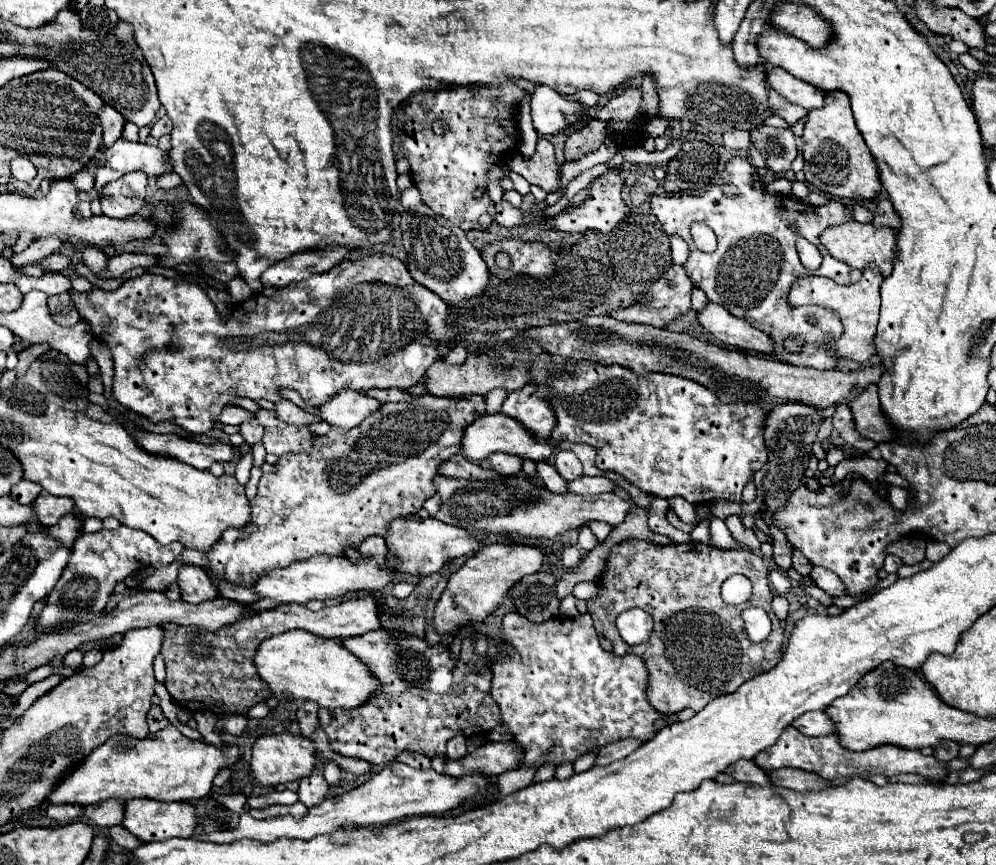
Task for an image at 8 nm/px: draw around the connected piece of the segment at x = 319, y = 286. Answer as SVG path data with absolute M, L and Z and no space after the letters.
M372 254L372 256L356 260L356 262L342 262L342 264L334 266L332 270L328 270L324 274L314 274L308 280L302 280L298 284L290 284L286 288L280 288L270 298L256 294L250 300L246 300L242 306L238 306L230 314L228 322L220 320L220 316L218 316L212 300L208 298L204 286L200 286L196 282L190 282L190 280L182 280L182 278L164 278L164 276L156 276L156 274L142 274L138 278L126 280L114 292L104 292L100 288L94 288L92 292L86 292L86 294L80 294L76 290L70 290L70 294L72 294L72 300L74 300L82 320L86 320L90 324L94 336L104 340L112 350L112 356L114 356L114 386L112 386L112 392L114 392L114 398L122 406L126 406L132 412L148 418L154 424L158 424L162 420L168 420L168 422L174 422L174 424L178 424L180 428L184 428L186 432L192 432L192 434L206 434L210 428L214 428L212 418L214 416L218 418L222 408L232 404L234 398L246 396L250 400L268 400L268 402L276 404L280 400L278 388L284 388L284 386L294 388L306 400L306 404L312 406L312 408L318 408L320 404L332 400L332 396L336 396L336 392L346 390L346 388L350 388L350 390L370 390L370 388L402 388L402 390L406 390L406 388L412 388L424 376L426 368L434 360L440 358L440 352L436 350L436 344L456 336L446 326L446 318L448 318L446 302L440 300L440 296L428 292L428 288L424 288L422 284L418 284L400 260L396 260L392 256L378 256L378 254Z

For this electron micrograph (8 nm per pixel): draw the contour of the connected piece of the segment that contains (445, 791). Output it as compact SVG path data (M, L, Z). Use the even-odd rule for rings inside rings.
M390 762L382 772L374 774L368 782L362 786L338 796L338 798L326 798L318 806L308 808L306 816L296 820L294 816L276 816L268 820L256 820L250 816L250 812L242 812L240 822L234 830L222 830L222 832L212 832L206 836L194 836L196 840L202 842L212 842L212 844L230 844L242 838L258 840L268 844L270 840L280 840L280 838L298 838L298 840L312 840L320 834L332 834L334 830L354 824L354 826L384 826L402 818L410 816L440 816L452 808L456 808L464 798L470 798L474 794L484 794L488 786L488 778L482 774L468 774L464 778L452 778L446 774L438 774L432 768L430 770L416 770L400 762Z

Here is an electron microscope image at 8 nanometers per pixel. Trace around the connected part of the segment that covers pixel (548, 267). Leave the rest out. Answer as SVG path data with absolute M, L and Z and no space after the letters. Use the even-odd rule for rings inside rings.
M508 238L508 240L488 244L482 250L482 258L488 264L490 274L494 274L498 278L512 278L514 274L530 274L530 276L552 274L554 262L558 260L558 254L540 242L520 242L520 240ZM500 252L510 254L512 266L508 270L502 270L496 264L496 256Z

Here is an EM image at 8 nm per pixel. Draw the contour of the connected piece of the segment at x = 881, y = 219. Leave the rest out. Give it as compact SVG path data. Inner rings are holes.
M890 200L878 202L878 208L874 212L874 220L872 222L874 222L876 228L886 226L886 228L892 228L892 230L900 230L900 218L896 216Z

